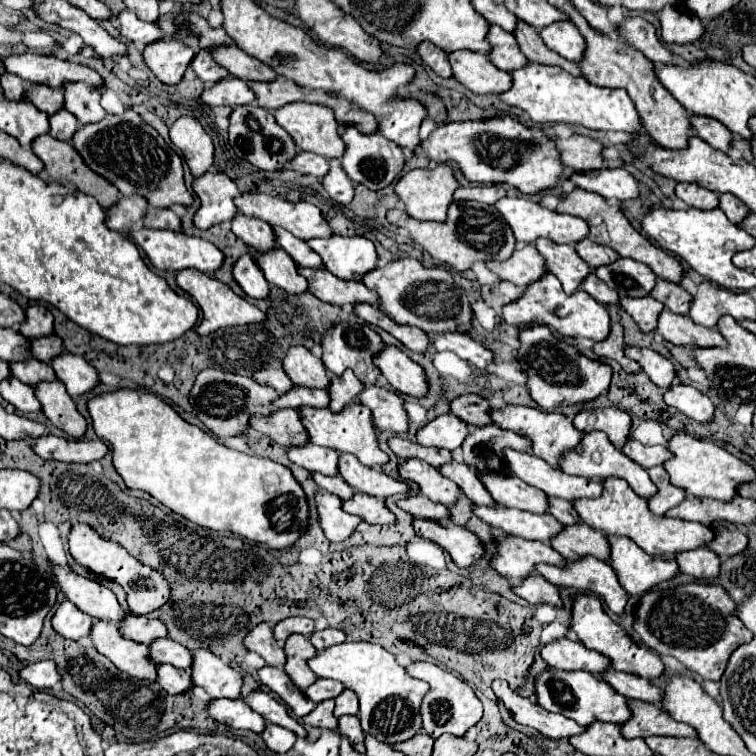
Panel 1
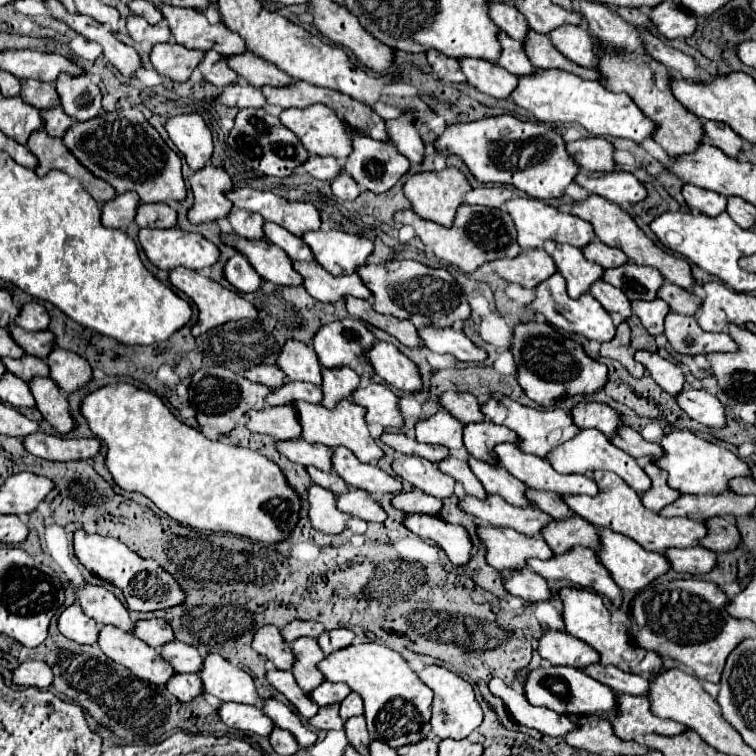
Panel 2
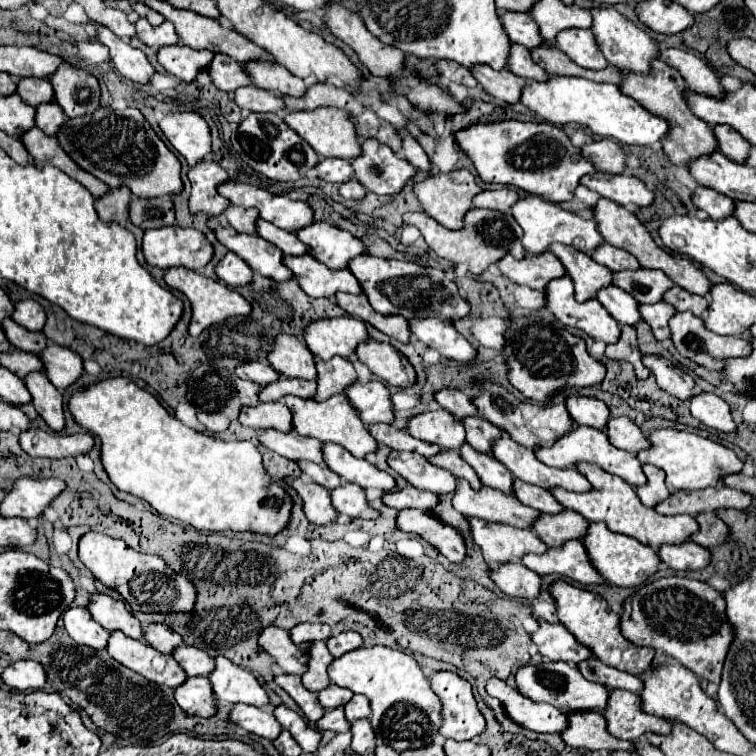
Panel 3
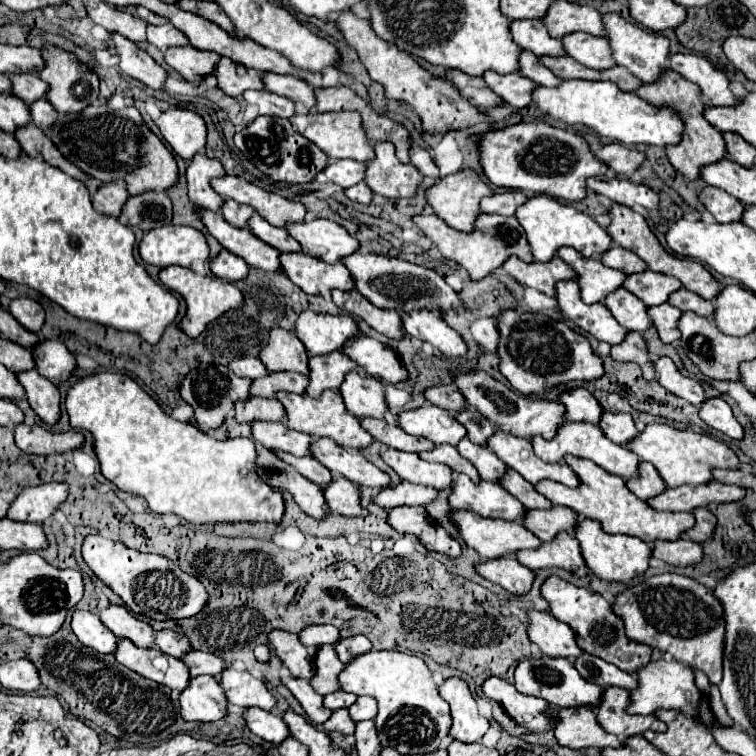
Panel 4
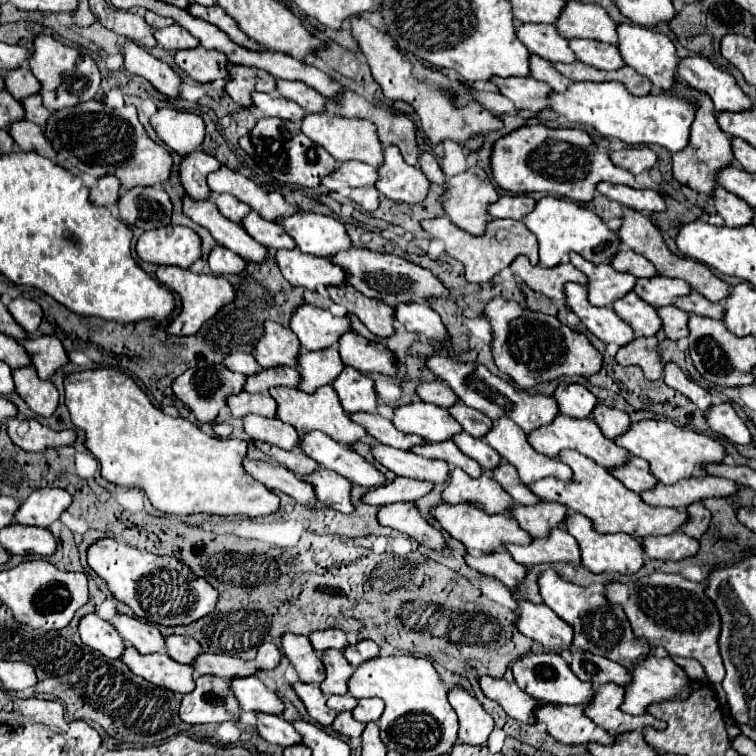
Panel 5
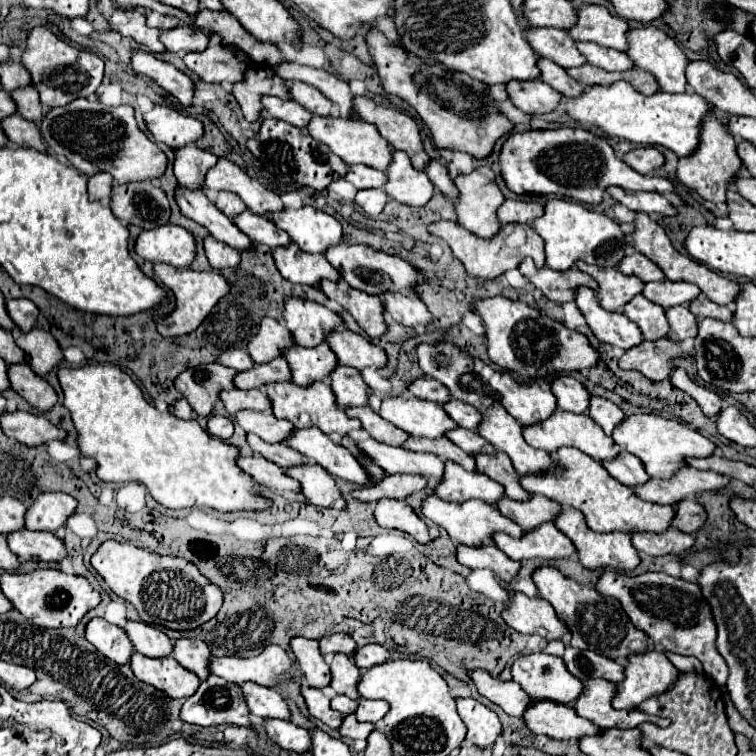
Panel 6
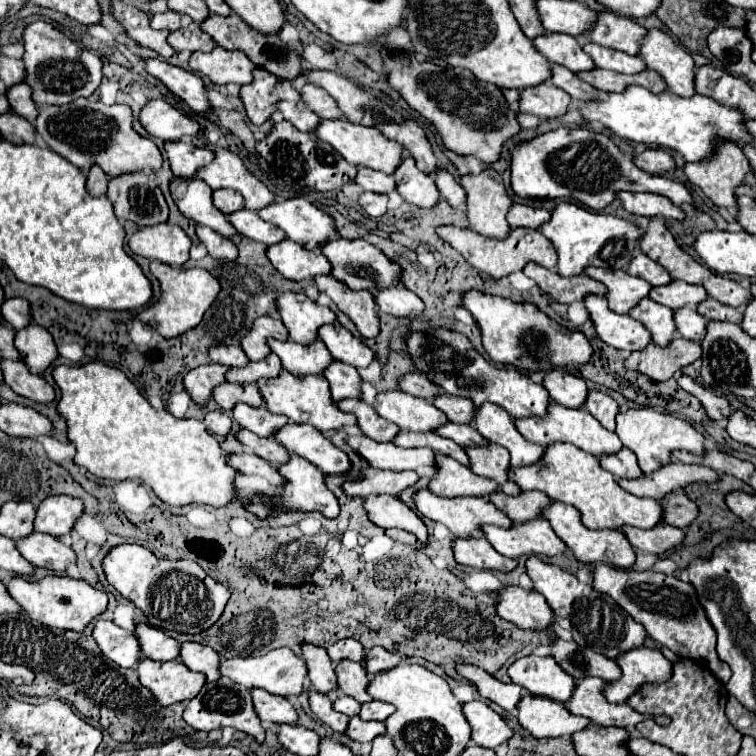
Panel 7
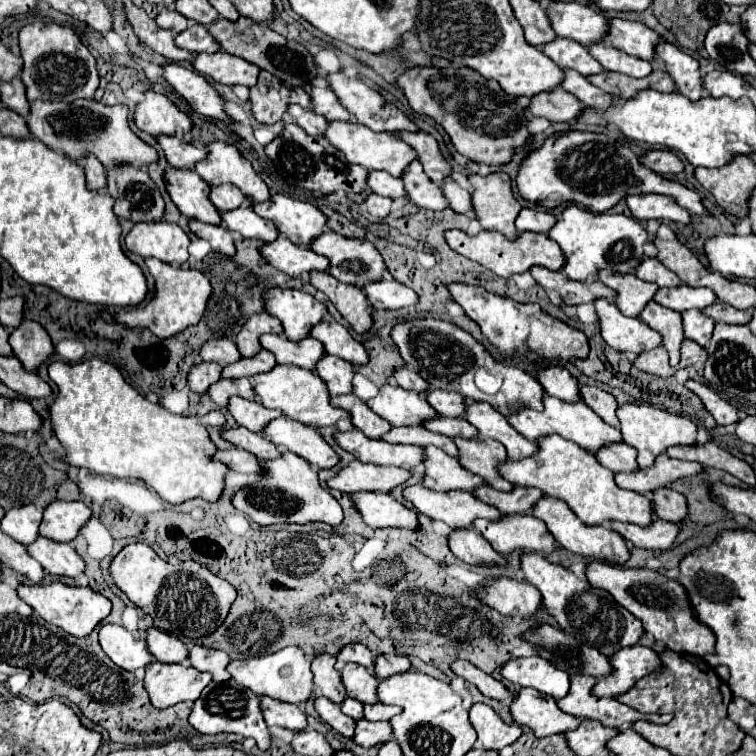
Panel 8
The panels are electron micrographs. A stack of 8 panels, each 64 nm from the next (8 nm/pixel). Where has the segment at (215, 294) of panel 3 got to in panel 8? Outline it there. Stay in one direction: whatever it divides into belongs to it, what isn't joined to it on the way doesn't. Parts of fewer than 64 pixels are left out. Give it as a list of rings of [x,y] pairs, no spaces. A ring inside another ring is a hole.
[[[146,258],[146,264],[150,274],[156,278],[156,296],[152,298],[152,302],[148,302],[142,308],[136,308],[132,312],[122,312],[118,316],[118,322],[130,328],[136,328],[136,326],[148,328],[158,338],[172,338],[174,334],[186,330],[188,326],[194,326],[202,318],[206,304],[212,296],[210,280],[200,270],[172,268],[170,264],[164,264],[154,258]]]

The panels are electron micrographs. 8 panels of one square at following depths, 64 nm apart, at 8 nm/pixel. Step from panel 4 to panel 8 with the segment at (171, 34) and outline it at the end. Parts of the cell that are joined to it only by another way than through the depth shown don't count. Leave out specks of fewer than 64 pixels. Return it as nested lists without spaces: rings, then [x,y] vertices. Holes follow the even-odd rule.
[[[190,22],[190,26],[180,32],[176,38],[174,38],[174,44],[178,48],[184,48],[188,52],[218,52],[220,46],[218,42],[208,34],[208,30],[202,26],[202,24],[196,24],[196,22]]]

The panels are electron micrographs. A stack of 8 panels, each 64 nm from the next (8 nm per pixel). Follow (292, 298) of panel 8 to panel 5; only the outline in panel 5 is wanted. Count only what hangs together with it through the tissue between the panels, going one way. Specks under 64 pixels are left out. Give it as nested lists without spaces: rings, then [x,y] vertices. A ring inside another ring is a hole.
[[[304,304],[290,320],[290,330],[298,336],[304,350],[324,350],[338,344],[338,338],[350,332],[348,316],[332,316],[330,312]]]

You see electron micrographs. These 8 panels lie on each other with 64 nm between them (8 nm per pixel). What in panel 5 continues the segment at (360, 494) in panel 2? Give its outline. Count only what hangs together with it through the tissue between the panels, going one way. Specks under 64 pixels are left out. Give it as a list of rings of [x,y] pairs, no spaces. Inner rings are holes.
[[[320,470],[318,474],[312,474],[312,478],[306,478],[306,476],[300,476],[300,478],[314,486],[316,498],[326,508],[338,510],[342,514],[352,514],[354,512],[354,504],[350,500],[352,484],[346,478],[342,478],[342,476],[338,476],[330,470]]]

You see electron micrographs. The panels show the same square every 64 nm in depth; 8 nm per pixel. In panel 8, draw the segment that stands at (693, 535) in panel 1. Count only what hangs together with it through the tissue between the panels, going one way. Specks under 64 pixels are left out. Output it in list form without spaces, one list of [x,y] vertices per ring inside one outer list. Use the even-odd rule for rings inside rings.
[[[556,434],[554,436],[546,436],[542,438],[542,442],[538,444],[540,446],[540,452],[534,456],[534,458],[524,458],[522,462],[504,462],[502,466],[498,466],[498,472],[508,480],[512,482],[514,486],[532,486],[532,488],[540,488],[546,496],[552,496],[552,498],[558,498],[558,500],[564,500],[572,510],[574,514],[588,526],[602,526],[602,524],[608,524],[612,520],[616,522],[630,522],[630,524],[636,524],[636,526],[650,526],[652,520],[654,520],[654,508],[652,508],[652,500],[650,496],[640,496],[640,494],[634,494],[634,492],[628,492],[628,490],[622,490],[616,486],[614,482],[614,474],[610,474],[610,470],[606,470],[594,454],[582,450],[578,444],[574,442],[566,442],[564,438],[558,438]]]

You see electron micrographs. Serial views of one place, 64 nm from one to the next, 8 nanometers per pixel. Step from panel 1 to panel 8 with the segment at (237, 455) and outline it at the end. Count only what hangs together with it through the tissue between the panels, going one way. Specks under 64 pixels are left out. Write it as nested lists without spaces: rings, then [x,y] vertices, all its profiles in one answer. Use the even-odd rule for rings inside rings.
[[[92,358],[80,364],[54,362],[50,364],[48,374],[52,382],[58,386],[58,396],[50,406],[52,428],[56,438],[62,442],[66,450],[64,460],[70,466],[86,468],[88,472],[98,476],[140,478],[148,486],[152,486],[162,500],[170,504],[182,504],[194,498],[218,502],[222,498],[228,466],[214,460],[216,446],[210,440],[206,426],[202,426],[198,418],[176,416],[166,408],[162,408],[160,404],[148,402],[124,380],[118,368],[100,358]]]

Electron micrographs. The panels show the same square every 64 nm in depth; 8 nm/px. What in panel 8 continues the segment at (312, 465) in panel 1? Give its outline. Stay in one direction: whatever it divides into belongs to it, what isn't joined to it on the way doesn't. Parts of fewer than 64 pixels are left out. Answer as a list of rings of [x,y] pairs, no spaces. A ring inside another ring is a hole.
[[[238,396],[230,398],[228,412],[234,416],[234,420],[236,420],[240,426],[244,426],[244,428],[248,428],[248,430],[252,430],[252,432],[258,432],[258,434],[260,434],[274,418],[280,418],[280,416],[282,416],[282,412],[278,412],[278,410],[266,410],[266,408],[262,406],[262,402],[258,402],[258,400],[250,402],[250,400],[244,400],[244,398],[238,398]]]

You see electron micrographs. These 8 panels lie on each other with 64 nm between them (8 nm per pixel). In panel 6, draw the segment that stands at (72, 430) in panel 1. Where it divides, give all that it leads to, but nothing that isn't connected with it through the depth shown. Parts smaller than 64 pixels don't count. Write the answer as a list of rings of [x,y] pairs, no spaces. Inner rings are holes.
[[[28,364],[8,366],[8,378],[12,390],[16,390],[32,408],[40,410],[42,414],[54,408],[58,400],[56,390],[44,378],[38,378]]]

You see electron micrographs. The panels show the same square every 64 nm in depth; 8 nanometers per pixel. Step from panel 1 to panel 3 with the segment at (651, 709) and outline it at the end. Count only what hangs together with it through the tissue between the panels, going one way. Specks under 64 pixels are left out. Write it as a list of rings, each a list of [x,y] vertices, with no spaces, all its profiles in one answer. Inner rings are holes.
[[[610,690],[610,706],[602,716],[606,718],[612,736],[632,742],[646,732],[670,734],[674,726],[670,720],[646,714],[642,710],[642,698],[626,690]]]

